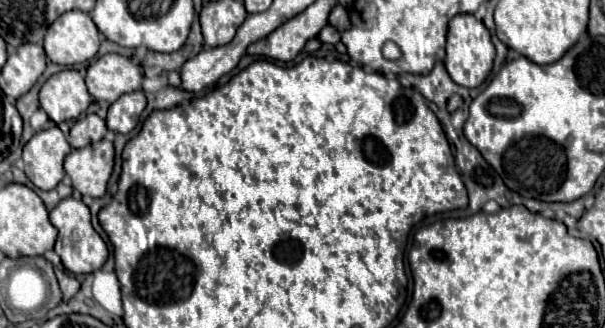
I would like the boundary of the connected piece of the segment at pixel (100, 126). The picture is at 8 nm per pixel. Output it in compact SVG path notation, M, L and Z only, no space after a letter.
M91 113L91 115L85 115L73 123L71 133L69 133L69 145L75 149L87 147L87 145L103 139L105 133L107 133L105 121L99 115Z

